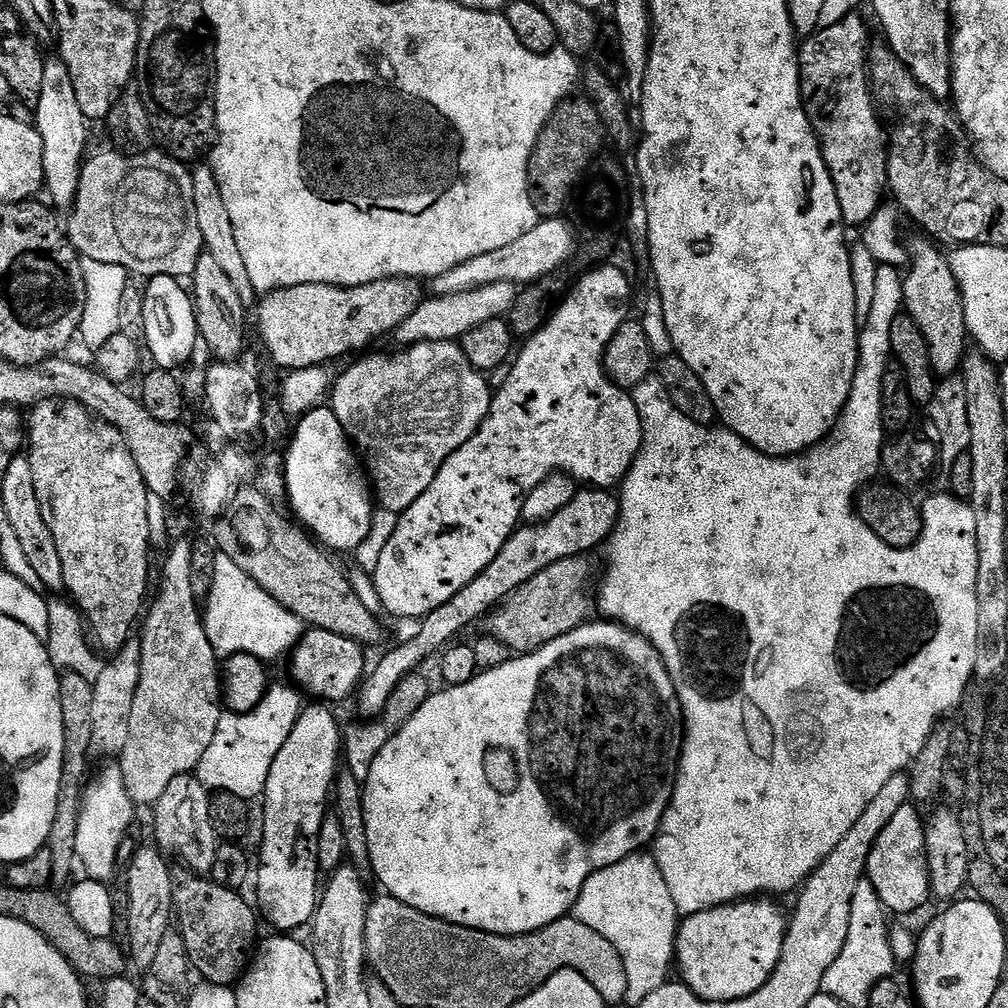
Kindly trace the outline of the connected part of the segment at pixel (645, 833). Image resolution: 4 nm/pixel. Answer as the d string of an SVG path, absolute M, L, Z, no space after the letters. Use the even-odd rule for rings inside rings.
M585 622L579 628L570 630L570 634L562 634L562 638L554 638L554 642L542 646L537 652L517 655L496 669L481 671L473 680L466 682L462 686L445 687L443 689L444 692L440 692L440 690L433 691L428 700L422 702L422 710L418 710L418 714L414 714L414 718L410 718L410 722L406 722L406 726L395 729L389 735L386 746L382 746L378 758L374 758L374 766L370 766L370 774L362 784L364 789L366 842L370 850L372 876L374 880L377 880L384 887L381 889L387 895L398 898L398 902L406 902L406 906L414 906L414 910L418 910L422 914L430 914L434 918L442 918L451 924L482 930L495 936L521 936L522 934L530 934L531 932L542 930L546 926L550 926L550 922L558 922L564 916L569 915L576 907L576 899L582 890L582 886L586 886L586 882L592 877L593 872L602 870L606 866L614 866L614 862L622 862L622 858L626 858L634 852L647 849L655 841L656 834L660 830L662 818L670 806L672 795L676 789L676 776L680 773L680 755L684 752L684 707L680 705L676 687L666 670L666 666L662 662L662 658L658 654L658 650L654 650L654 646L646 637L640 635L639 632L632 631L631 628L619 622L592 623Z

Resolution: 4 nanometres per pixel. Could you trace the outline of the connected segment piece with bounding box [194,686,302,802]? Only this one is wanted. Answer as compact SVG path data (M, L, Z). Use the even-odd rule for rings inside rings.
M269 687L253 711L247 714L226 712L220 716L214 742L210 750L202 754L202 762L194 773L205 788L238 794L238 798L249 802L255 801L255 796L256 799L263 797L270 766L274 766L278 750L282 750L282 745L290 738L302 711L301 693L292 688Z

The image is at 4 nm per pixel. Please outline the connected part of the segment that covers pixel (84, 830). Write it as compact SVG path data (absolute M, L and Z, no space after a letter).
M108 762L96 776L96 781L89 783L82 793L78 834L76 835L76 859L79 867L84 867L83 875L90 880L111 881L116 872L116 859L120 856L120 843L128 832L138 812L124 783L124 775L119 763Z

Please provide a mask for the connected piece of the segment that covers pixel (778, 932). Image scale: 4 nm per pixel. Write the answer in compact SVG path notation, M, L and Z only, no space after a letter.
M768 898L737 900L734 904L723 904L693 916L684 916L676 933L675 967L680 968L679 979L698 998L710 1002L741 1000L766 986L782 958L782 946L788 937L790 923L786 912Z

